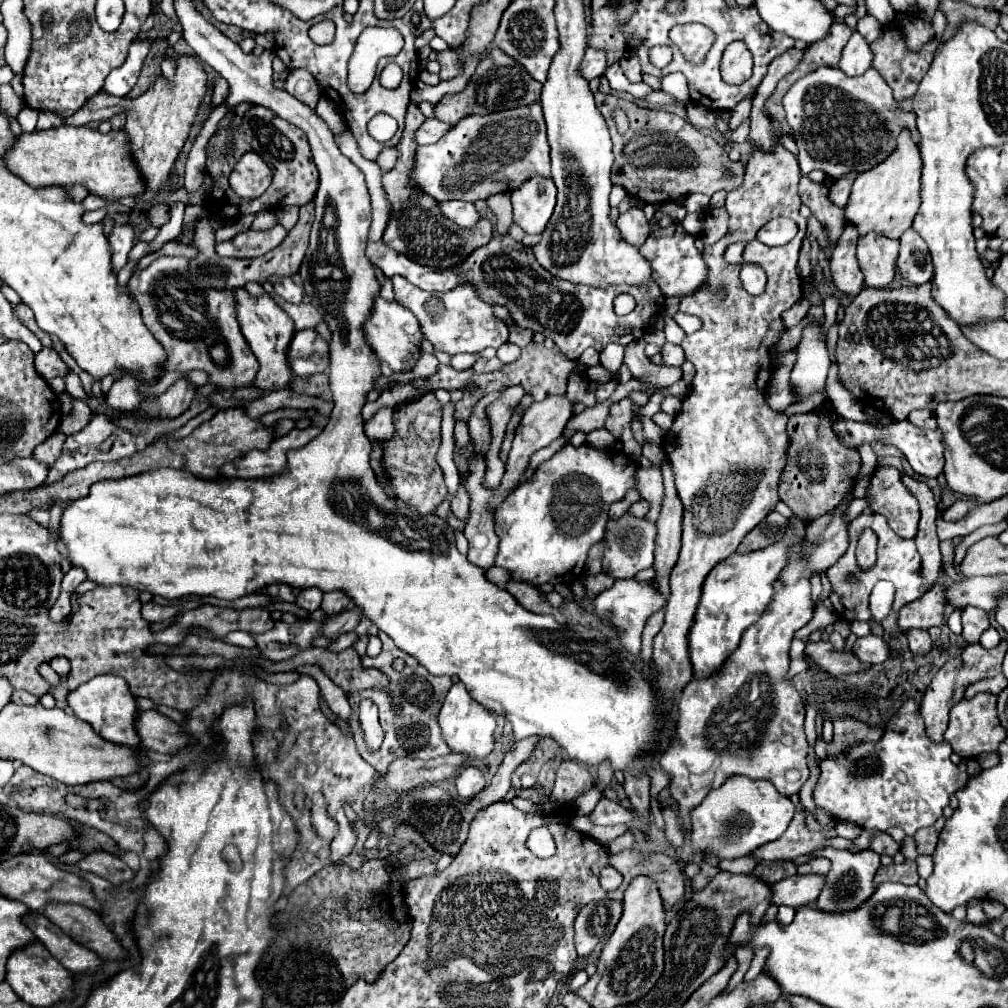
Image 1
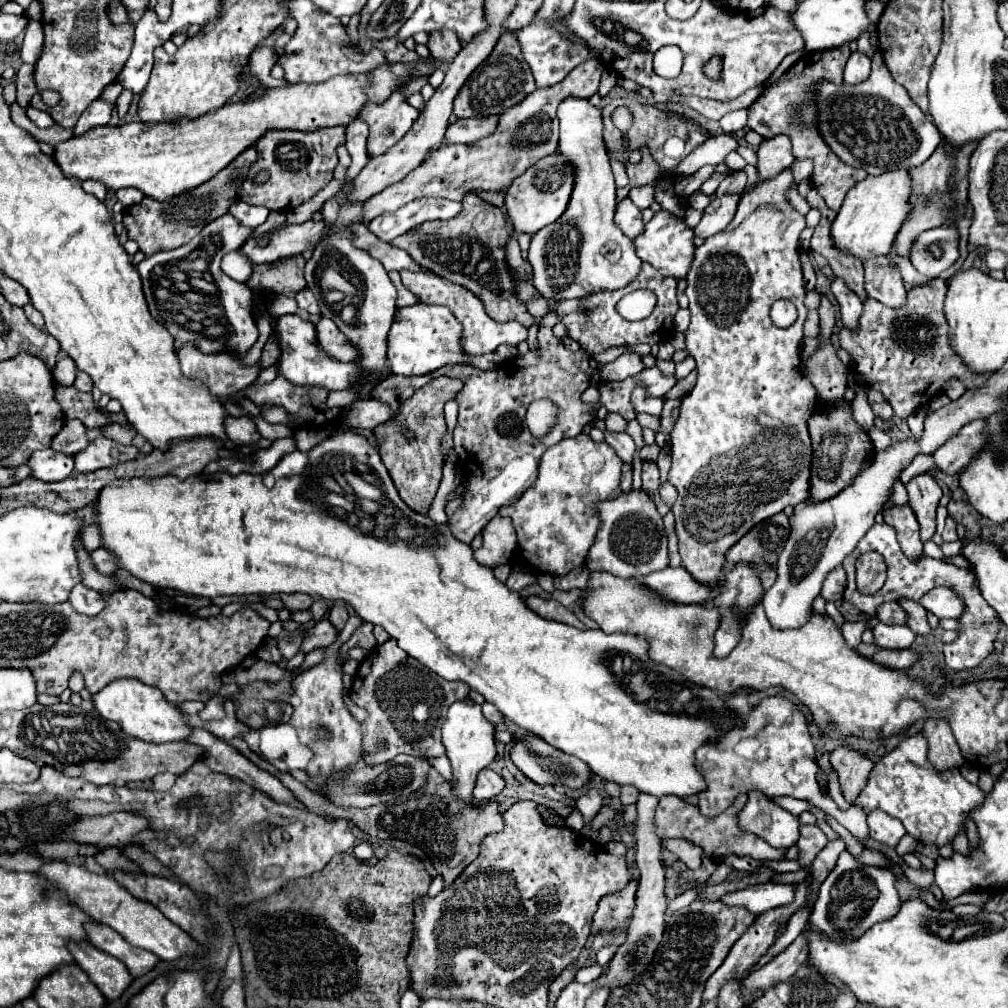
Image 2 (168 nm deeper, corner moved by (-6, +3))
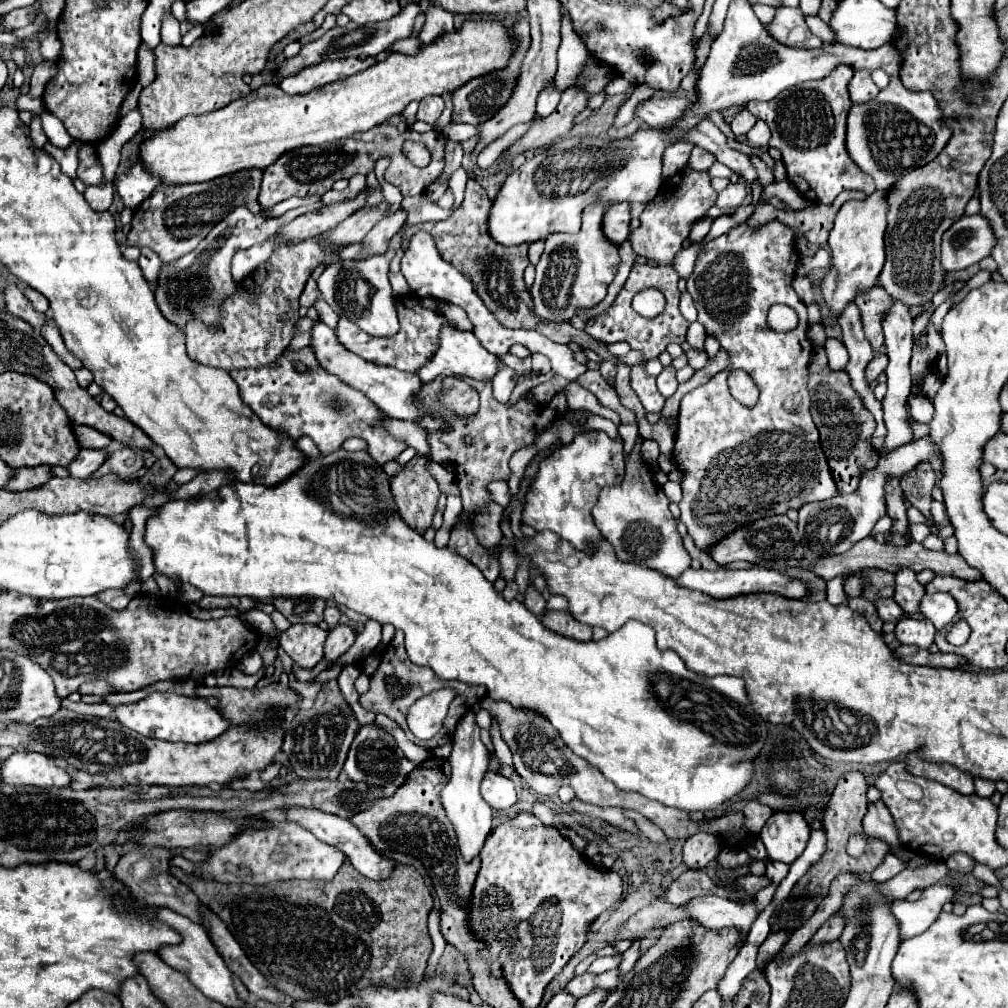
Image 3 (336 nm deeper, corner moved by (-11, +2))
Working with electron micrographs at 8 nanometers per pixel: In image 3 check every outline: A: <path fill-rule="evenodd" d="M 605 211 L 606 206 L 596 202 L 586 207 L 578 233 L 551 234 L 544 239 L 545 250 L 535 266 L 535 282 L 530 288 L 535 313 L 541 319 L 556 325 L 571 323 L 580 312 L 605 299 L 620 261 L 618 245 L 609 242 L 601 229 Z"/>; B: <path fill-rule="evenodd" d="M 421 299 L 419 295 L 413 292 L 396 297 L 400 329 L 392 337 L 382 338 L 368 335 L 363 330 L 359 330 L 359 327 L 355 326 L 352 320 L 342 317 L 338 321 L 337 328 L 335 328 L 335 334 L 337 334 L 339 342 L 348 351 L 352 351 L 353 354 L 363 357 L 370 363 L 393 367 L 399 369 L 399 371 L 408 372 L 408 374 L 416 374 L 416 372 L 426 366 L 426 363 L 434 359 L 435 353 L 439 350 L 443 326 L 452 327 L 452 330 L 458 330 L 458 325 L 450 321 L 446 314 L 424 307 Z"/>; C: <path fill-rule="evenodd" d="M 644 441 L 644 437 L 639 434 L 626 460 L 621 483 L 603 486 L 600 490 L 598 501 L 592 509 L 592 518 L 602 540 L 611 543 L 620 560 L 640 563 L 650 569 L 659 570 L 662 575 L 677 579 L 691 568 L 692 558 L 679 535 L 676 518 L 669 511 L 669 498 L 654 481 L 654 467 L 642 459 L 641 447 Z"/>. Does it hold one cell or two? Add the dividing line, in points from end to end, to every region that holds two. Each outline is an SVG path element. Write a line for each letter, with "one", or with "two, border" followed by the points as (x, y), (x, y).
A: one
B: one
C: one

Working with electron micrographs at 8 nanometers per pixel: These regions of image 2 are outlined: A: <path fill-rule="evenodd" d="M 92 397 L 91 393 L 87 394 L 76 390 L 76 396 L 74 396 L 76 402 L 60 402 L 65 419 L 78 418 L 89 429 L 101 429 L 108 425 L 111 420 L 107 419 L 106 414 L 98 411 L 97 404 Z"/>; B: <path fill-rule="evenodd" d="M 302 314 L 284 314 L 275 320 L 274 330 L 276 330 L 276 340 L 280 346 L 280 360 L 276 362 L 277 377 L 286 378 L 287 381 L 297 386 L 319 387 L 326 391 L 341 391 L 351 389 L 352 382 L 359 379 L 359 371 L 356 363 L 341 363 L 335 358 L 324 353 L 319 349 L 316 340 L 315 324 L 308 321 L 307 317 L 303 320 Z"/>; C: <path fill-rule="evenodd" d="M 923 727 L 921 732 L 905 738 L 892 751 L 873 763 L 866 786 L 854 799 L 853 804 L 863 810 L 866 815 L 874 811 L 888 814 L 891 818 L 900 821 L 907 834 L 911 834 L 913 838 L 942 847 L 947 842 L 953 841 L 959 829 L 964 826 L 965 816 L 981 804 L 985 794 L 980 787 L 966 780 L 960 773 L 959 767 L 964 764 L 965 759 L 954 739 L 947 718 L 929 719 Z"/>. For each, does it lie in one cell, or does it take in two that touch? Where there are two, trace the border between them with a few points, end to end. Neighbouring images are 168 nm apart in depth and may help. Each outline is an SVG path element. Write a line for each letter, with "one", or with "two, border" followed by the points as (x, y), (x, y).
A: one
B: one
C: two, border (921, 730), (926, 738), (929, 761), (938, 770), (954, 766), (958, 767)

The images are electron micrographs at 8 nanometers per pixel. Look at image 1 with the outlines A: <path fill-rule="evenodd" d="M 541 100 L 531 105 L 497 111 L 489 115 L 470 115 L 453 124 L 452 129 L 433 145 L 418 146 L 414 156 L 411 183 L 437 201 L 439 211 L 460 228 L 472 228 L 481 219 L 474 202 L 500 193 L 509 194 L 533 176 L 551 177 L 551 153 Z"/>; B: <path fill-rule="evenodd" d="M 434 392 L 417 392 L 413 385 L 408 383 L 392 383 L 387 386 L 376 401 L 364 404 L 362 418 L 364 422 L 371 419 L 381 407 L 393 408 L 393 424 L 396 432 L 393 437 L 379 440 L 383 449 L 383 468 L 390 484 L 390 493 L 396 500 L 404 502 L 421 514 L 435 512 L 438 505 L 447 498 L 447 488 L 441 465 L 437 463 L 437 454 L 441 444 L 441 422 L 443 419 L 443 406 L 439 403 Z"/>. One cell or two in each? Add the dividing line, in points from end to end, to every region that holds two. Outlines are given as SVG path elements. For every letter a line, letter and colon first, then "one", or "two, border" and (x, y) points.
A: two, border (437, 202), (448, 199), (463, 199), (473, 203)
B: two, border (421, 394), (405, 400), (393, 408)

